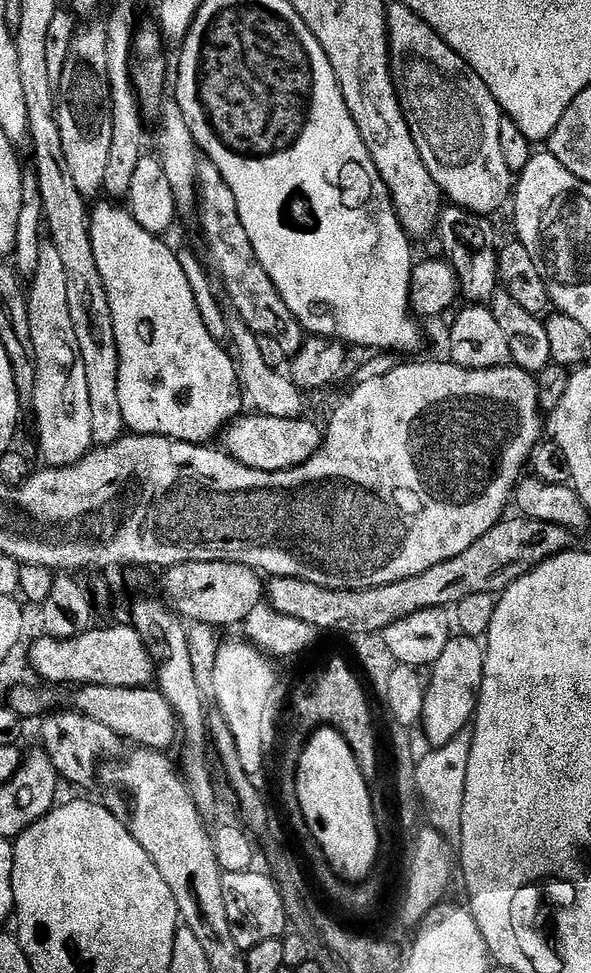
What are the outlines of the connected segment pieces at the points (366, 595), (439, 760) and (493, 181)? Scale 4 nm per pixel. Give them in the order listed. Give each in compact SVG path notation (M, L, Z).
M505 518L501 520L489 532L482 534L482 538L478 538L478 542L474 542L474 546L462 550L462 554L458 554L446 562L438 562L438 566L430 566L430 570L422 570L422 574L414 574L414 578L402 578L402 582L390 582L386 586L378 586L377 588L327 588L321 584L306 582L302 578L294 578L293 576L272 576L266 584L266 600L274 610L292 618L298 618L301 622L308 622L324 634L326 632L382 633L384 628L392 623L418 614L419 611L457 606L474 594L490 595L504 592L511 584L518 582L518 578L530 574L539 564L546 562L551 556L556 556L559 552L567 552L573 547L573 533L566 531L562 526L554 526L554 522L515 519Z
M465 730L459 732L449 744L442 744L431 749L425 760L416 765L416 784L423 811L428 812L431 827L446 837L456 838L460 835L462 808L466 794L466 776L470 766L470 750L472 749L472 733Z
M392 2L387 5L386 15L392 79L396 82L396 93L410 126L410 134L418 146L418 154L422 154L422 162L426 162L426 170L430 170L441 193L447 199L449 196L453 205L469 212L493 214L504 203L509 203L514 192L514 170L512 174L512 168L504 157L504 144L500 141L502 113L494 94L483 86L477 87L476 93L468 92L474 80L467 62L461 60L457 52L450 51L444 39L421 16L414 14L414 10Z

